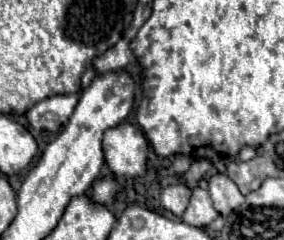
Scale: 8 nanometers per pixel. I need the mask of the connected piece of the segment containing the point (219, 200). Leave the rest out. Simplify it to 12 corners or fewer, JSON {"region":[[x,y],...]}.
{"region":[[226,174],[208,180],[214,208],[228,216],[244,202],[238,186]]}

